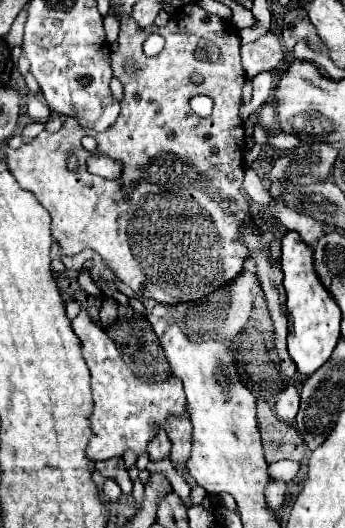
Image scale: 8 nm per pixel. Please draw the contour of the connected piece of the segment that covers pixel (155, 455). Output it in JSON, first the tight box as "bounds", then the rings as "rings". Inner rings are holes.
{"bounds":[148,434,172,462],"rings":[[[158,434],[158,438],[154,438],[154,442],[150,444],[150,452],[148,454],[150,454],[152,462],[158,462],[158,460],[168,458],[170,450],[172,450],[172,444],[168,442],[168,436],[166,434]]]}

